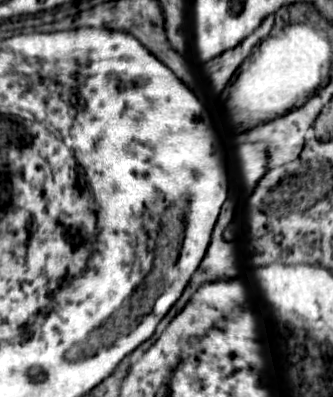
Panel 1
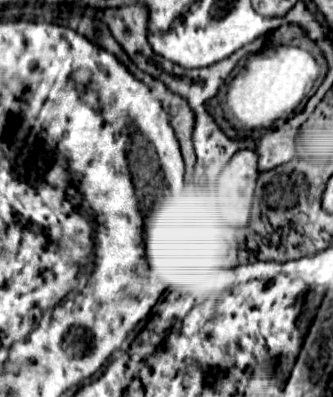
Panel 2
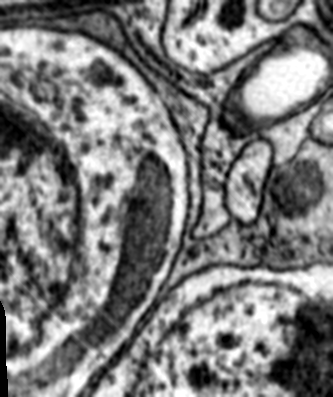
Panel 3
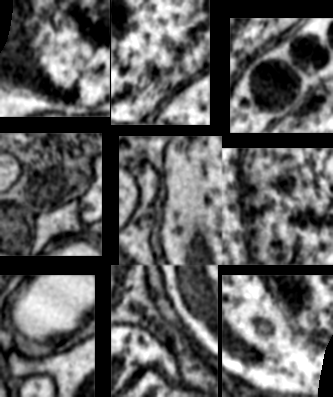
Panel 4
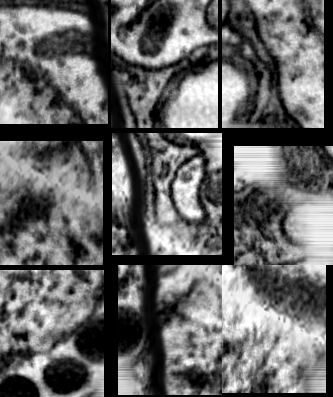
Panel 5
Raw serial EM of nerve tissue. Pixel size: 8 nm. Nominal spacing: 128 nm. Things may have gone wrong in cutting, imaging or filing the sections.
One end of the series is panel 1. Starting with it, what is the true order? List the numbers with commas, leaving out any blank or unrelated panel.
1, 3, 2, 4, 5

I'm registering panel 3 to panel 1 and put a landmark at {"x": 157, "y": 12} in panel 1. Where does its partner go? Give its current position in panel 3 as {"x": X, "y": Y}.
{"x": 130, "y": 23}

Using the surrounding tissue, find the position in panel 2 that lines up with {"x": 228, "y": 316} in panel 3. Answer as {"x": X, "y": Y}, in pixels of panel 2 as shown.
{"x": 235, "y": 318}

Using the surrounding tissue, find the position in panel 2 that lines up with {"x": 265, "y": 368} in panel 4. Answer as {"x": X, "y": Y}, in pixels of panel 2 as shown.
{"x": 57, "y": 48}

